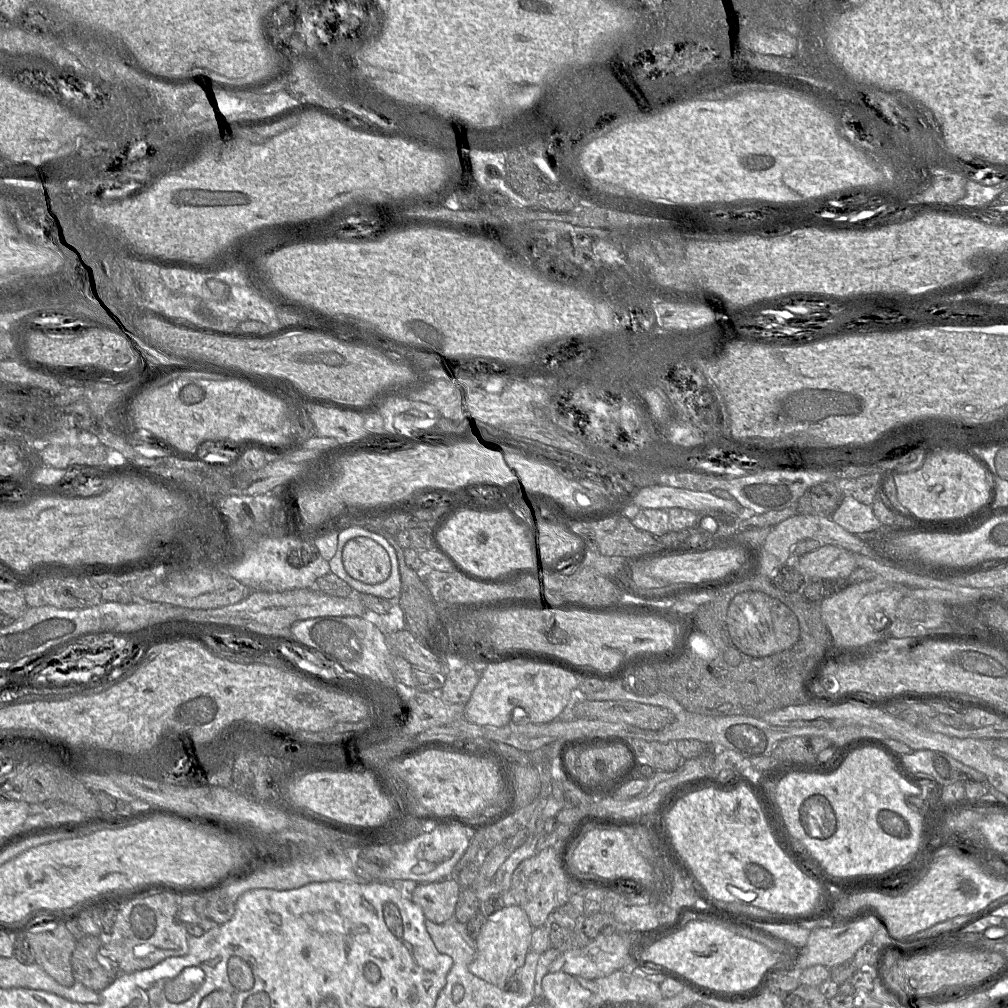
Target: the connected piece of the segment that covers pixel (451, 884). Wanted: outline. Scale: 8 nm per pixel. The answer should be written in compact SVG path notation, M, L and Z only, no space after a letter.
M452 877L419 883L413 888L410 900L421 908L427 920L441 924L453 917L461 888Z

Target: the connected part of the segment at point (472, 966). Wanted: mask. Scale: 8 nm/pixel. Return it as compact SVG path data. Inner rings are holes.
M509 904L495 911L488 917L475 939L476 955L468 966L469 972L490 984L503 987L505 982L523 966L530 950L533 929L527 914L518 904Z

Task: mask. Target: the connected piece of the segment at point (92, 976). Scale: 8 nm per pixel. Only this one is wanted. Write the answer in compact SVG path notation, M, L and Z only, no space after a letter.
M85 935L78 939L71 957L73 977L85 987L100 992L117 978L117 969L100 955L99 936Z

